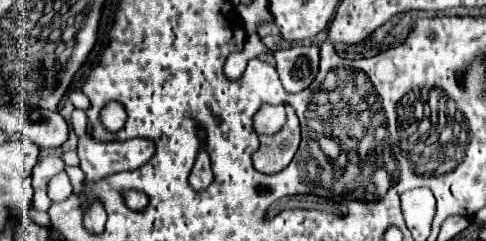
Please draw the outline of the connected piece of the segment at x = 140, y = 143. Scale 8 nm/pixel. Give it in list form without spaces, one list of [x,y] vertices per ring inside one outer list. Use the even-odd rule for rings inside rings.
[[[75,110],[69,122],[70,126],[73,126],[75,134],[79,136],[79,146],[77,146],[77,154],[79,154],[79,160],[81,160],[79,166],[85,172],[87,182],[97,182],[97,180],[103,180],[103,178],[117,174],[117,172],[137,170],[143,164],[147,164],[155,154],[155,144],[153,144],[153,140],[147,140],[147,138],[133,138],[133,140],[127,140],[127,142],[95,140],[87,132],[87,120],[83,120],[83,110]]]

